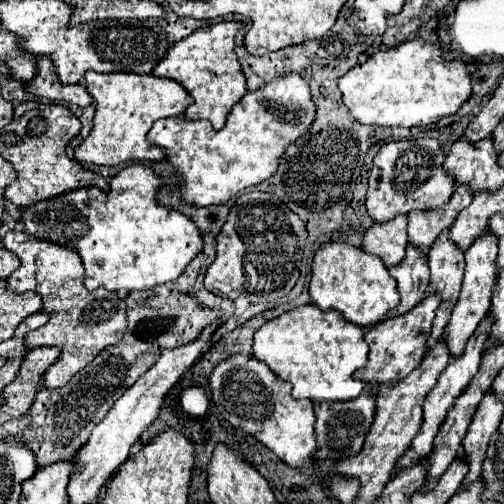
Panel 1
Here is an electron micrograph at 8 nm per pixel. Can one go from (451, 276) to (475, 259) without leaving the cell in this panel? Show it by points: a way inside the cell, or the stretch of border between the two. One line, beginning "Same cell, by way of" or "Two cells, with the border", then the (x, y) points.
Two cells, with the border (441, 340), (444, 329), (451, 317), (452, 309), (460, 296), (465, 273), (464, 252)

